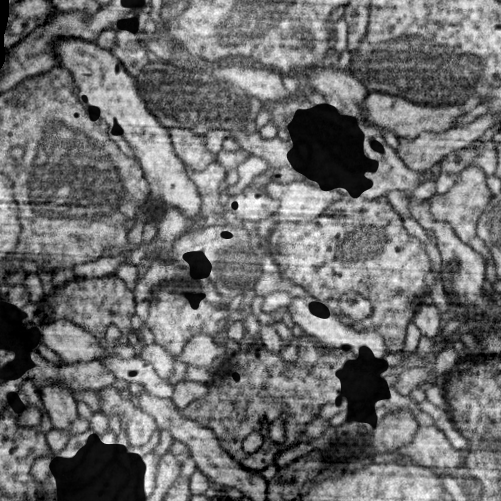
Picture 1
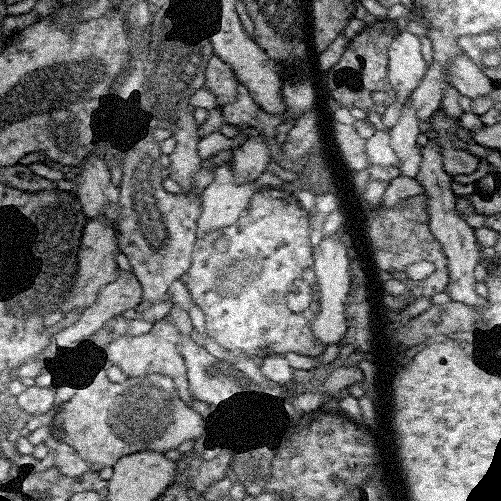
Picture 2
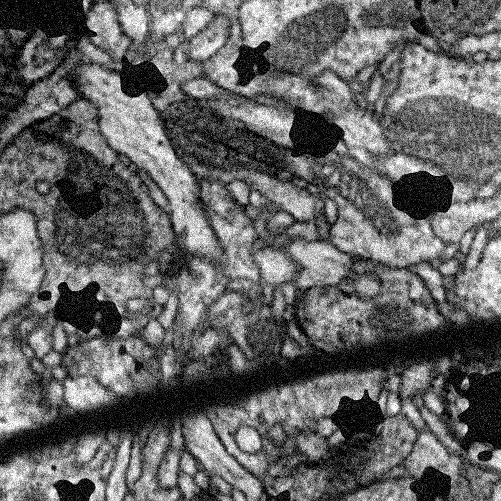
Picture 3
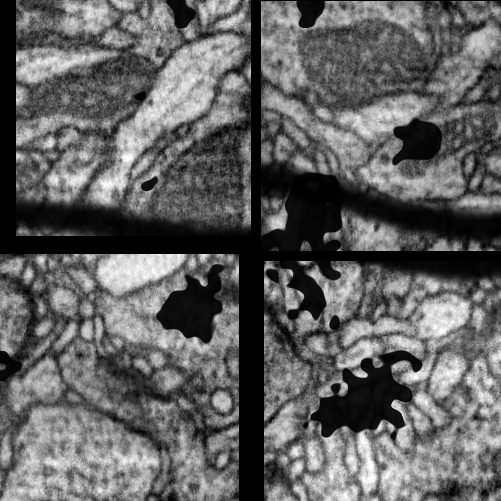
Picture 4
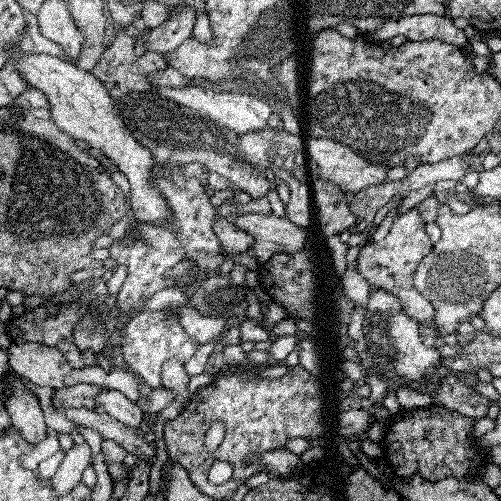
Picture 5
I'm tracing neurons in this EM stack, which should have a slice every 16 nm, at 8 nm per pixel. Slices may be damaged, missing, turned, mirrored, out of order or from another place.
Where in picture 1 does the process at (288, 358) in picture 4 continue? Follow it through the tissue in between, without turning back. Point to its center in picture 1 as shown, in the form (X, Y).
(252, 389)

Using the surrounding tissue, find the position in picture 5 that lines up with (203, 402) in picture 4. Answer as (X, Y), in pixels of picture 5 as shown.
(239, 476)

